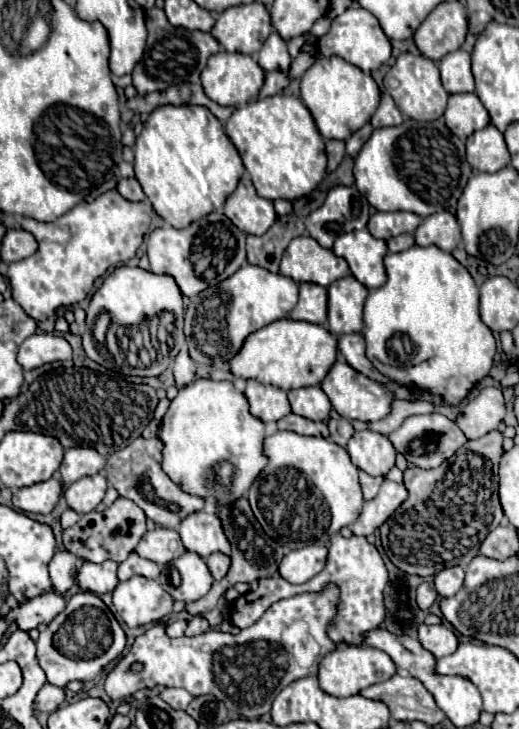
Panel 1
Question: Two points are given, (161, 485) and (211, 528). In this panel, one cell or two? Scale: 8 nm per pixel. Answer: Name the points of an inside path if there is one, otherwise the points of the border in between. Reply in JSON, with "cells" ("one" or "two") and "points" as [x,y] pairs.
{"cells":"two","points":[[177,529],[178,526],[183,522],[183,519],[186,519],[189,515],[194,514],[195,511],[204,510],[206,508]]}

